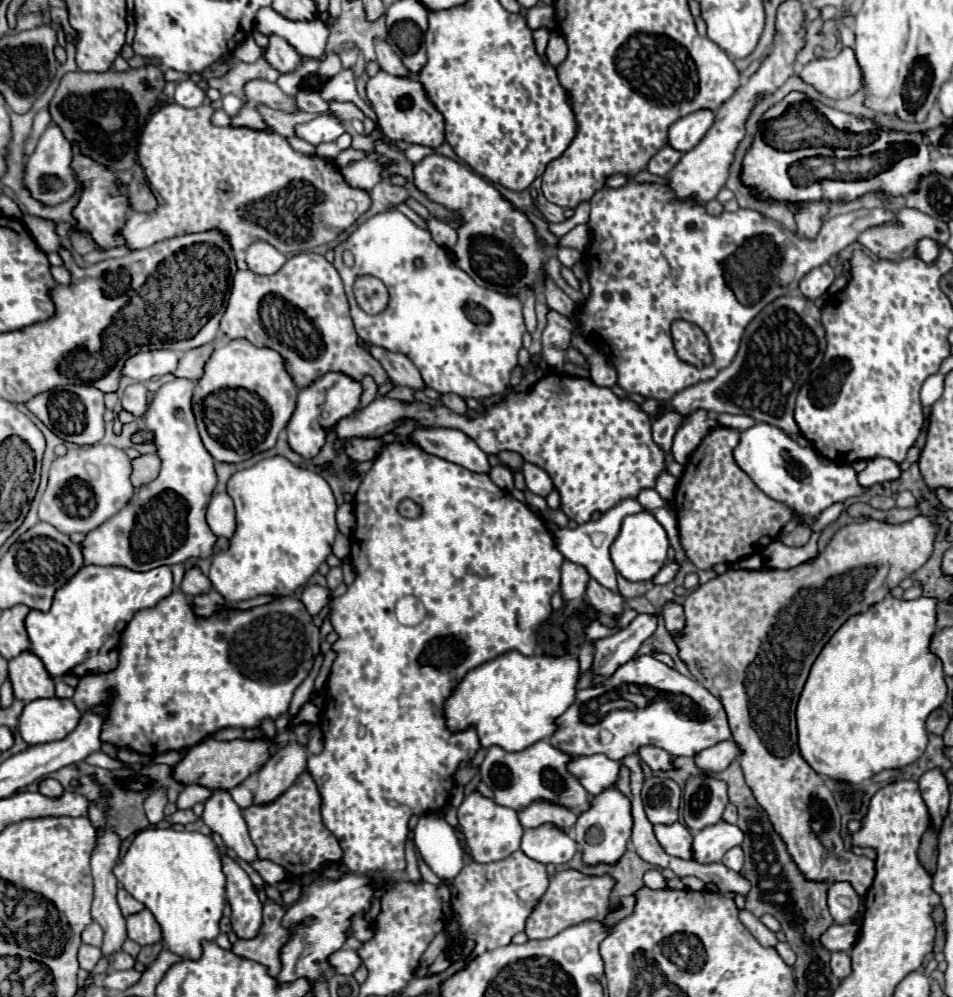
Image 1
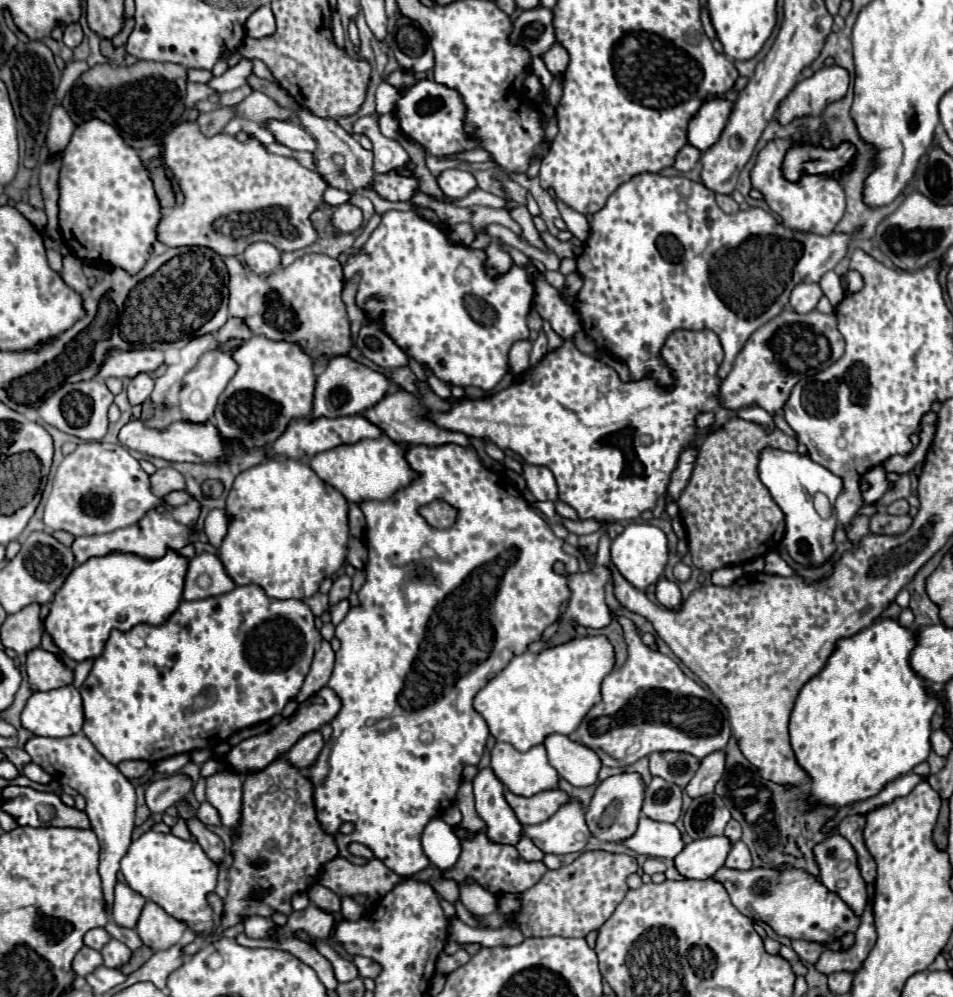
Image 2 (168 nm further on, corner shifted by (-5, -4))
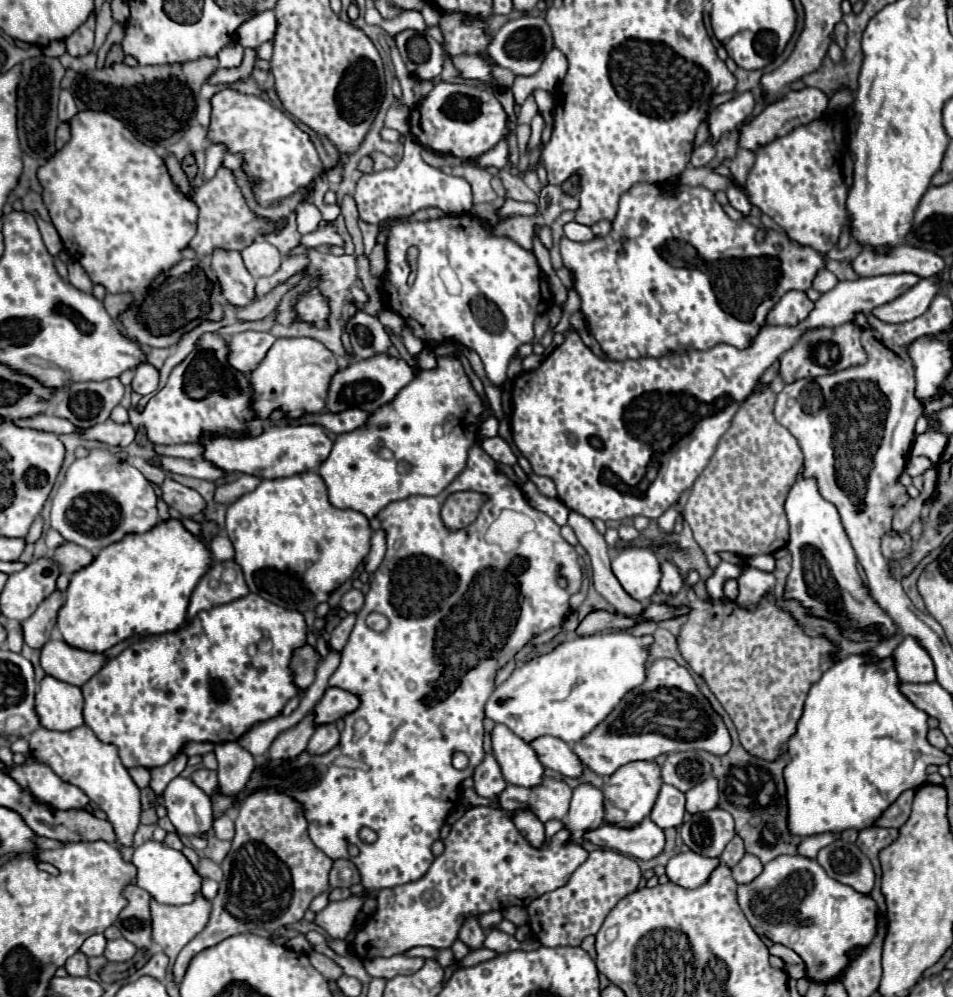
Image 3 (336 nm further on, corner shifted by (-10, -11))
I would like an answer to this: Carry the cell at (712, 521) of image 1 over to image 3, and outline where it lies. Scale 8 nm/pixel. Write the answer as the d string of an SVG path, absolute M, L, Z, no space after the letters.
M755 388L753 394L741 404L735 414L729 430L719 440L711 462L705 466L703 474L695 480L691 494L687 498L683 520L691 526L695 542L701 546L707 564L715 570L721 562L721 552L733 552L743 558L751 558L757 554L773 554L787 546L789 540L789 524L783 510L783 502L787 490L797 480L799 468L803 466L803 452L797 440L791 436L787 428L783 428L773 416L775 394L769 388Z

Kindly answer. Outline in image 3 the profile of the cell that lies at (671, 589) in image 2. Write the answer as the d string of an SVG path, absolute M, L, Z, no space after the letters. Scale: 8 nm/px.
M663 562L661 572L663 572L663 578L661 578L661 584L659 584L661 592L665 592L669 596L677 596L679 590L683 588L683 578L681 578L679 570L671 562Z

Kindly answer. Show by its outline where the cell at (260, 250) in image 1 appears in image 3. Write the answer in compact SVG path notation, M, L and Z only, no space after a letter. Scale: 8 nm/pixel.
M257 240L251 246L247 246L243 252L243 262L253 278L263 278L271 276L279 270L281 266L281 254L275 246L271 246L265 240Z

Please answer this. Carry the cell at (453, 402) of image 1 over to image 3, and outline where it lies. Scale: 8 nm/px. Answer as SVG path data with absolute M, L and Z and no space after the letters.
M403 326L401 338L403 338L403 344L405 344L405 348L409 350L409 354L415 356L415 358L419 358L419 354L421 354L423 348L425 348L425 344L423 344L419 338L415 338L407 326Z

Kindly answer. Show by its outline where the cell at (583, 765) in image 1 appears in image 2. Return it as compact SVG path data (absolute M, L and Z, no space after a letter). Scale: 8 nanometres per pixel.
M552 733L544 739L546 753L550 753L550 765L576 787L588 787L596 783L598 771L602 767L598 755L588 747L570 741L566 735Z

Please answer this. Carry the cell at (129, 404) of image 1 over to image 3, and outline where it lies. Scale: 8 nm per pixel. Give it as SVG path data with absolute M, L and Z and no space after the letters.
M139 364L139 368L135 370L135 378L133 378L133 392L141 394L141 396L147 396L147 394L153 394L159 386L159 372L149 364Z

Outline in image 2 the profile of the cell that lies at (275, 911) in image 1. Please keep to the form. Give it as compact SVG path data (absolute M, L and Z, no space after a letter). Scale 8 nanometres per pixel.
M310 903L304 911L294 911L288 917L288 925L276 929L276 937L282 937L286 933L292 935L298 929L306 931L310 937L318 937L318 939L326 941L334 929L334 915L328 911L322 911L320 907Z

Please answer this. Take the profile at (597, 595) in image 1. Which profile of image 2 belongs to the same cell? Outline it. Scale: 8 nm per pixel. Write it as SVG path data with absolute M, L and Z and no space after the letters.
M616 617L624 627L626 643L628 643L628 661L624 667L614 669L602 681L602 701L596 703L588 713L580 727L570 735L572 741L590 747L606 767L626 767L654 751L684 751L702 759L714 751L722 751L730 739L730 723L724 705L718 697L698 685L694 679L686 677L682 669L666 655L652 651L646 647L636 633L636 627L626 617Z

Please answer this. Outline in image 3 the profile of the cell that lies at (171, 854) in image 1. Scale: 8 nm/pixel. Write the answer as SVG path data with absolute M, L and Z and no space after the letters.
M149 840L141 846L137 846L131 862L137 868L137 886L147 890L149 896L161 904L169 904L169 906L191 904L201 894L203 878L199 876L195 866L191 866L191 862L183 856L183 852L173 850L173 848L165 846L163 842Z

